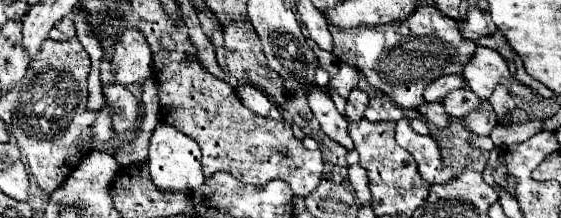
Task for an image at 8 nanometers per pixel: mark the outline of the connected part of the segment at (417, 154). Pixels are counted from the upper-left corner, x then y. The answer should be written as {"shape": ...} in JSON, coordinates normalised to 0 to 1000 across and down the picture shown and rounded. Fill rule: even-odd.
{"shape":[[[727,532],[706,560],[706,651],[742,725],[749,798],[766,844],[791,844],[795,826],[809,817],[809,789],[799,761],[791,761],[774,633],[742,615],[731,578]]]}

